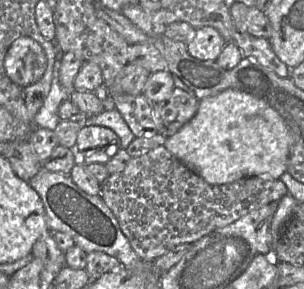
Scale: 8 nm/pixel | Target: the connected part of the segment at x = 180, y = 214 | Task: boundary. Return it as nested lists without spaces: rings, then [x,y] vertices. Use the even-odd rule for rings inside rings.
[[[164,146],[132,157],[122,172],[110,174],[101,183],[100,192],[132,249],[149,263],[175,246],[194,243],[287,194],[288,189],[280,179],[245,177],[229,184],[211,185]]]

